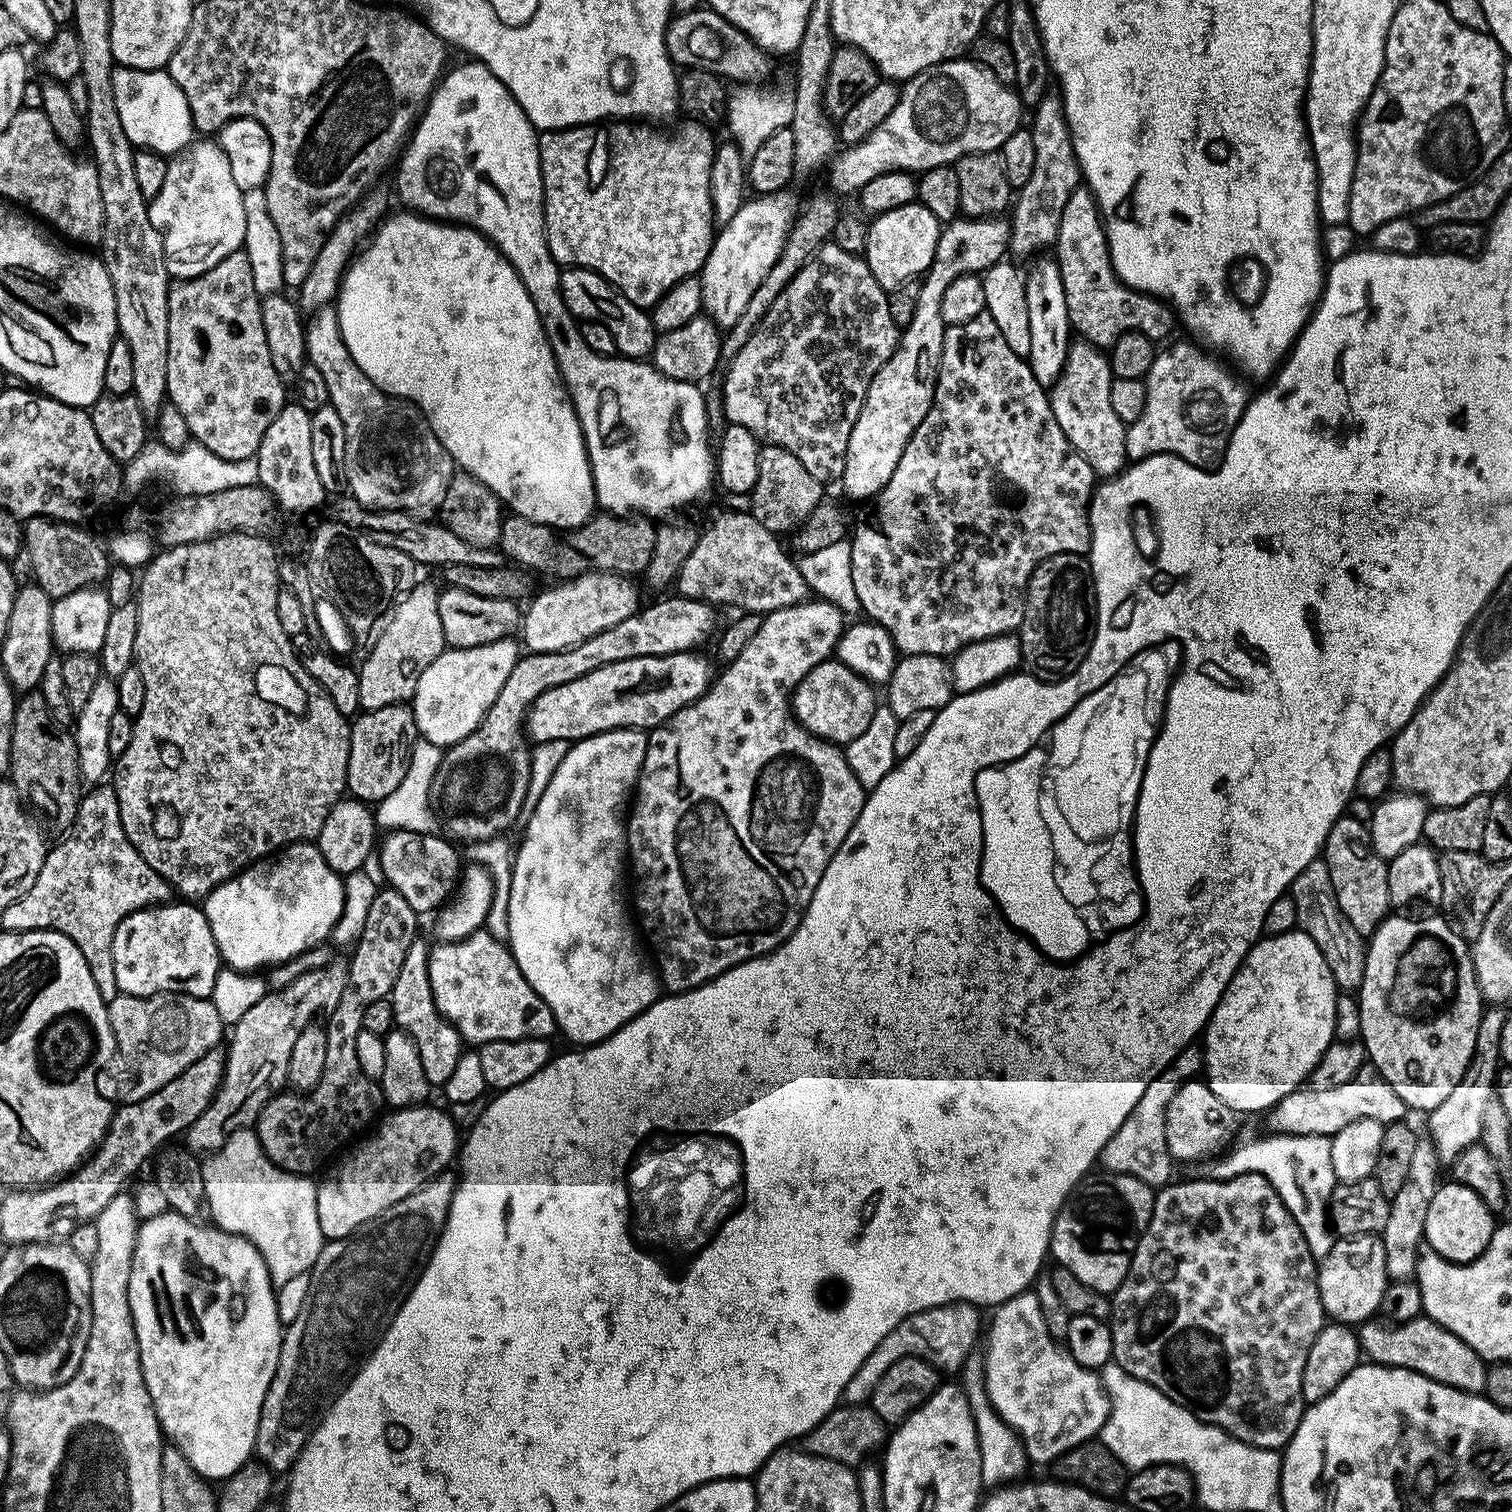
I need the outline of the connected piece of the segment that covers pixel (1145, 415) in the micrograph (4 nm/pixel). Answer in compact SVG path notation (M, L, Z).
M1180 340L1157 351L1154 366L1150 366L1143 379L1146 406L1142 406L1142 414L1126 428L1129 461L1165 452L1199 468L1212 470L1223 458L1234 426L1249 402L1250 392L1244 389L1245 381L1239 375L1232 376L1231 367L1220 365L1219 355L1199 343L1191 343Z

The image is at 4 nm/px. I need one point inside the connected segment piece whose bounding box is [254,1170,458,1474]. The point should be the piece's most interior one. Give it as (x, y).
(357, 1284)

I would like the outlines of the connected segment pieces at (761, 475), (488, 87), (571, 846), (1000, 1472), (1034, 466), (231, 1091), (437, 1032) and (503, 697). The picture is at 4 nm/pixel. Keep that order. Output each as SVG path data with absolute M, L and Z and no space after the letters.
M768 444L761 447L760 457L758 458L758 480L754 486L754 490L750 493L750 511L754 518L758 518L758 522L762 522L762 526L766 526L777 534L791 533L800 527L804 520L814 510L814 506L818 506L822 495L821 481L814 478L814 474L810 474L810 470L806 470L806 466L802 466L802 462L798 462L798 458L794 458L794 454L790 454L785 448L779 448L777 444Z
M468 62L472 64L464 64L461 68L456 68L453 70L452 73L449 71L447 75L443 77L437 83L422 115L419 117L418 123L415 125L414 131L411 133L410 139L407 141L406 147L403 149L402 155L399 157L398 163L395 165L396 168L396 192L400 195L400 200L405 209L411 210L421 216L427 216L433 220L439 220L441 222L451 222L454 224L459 224L466 228L472 228L475 232L481 232L483 236L485 236L488 241L490 241L502 255L514 266L514 270L516 271L516 275L519 276L520 281L526 286L526 290L532 296L532 301L534 302L534 306L538 310L538 314L540 315L540 321L542 322L542 330L546 334L546 342L550 342L550 350L554 354L554 362L558 366L558 370L560 371L560 377L564 379L564 385L566 386L566 390L570 394L570 398L572 399L572 405L574 406L574 410L578 414L578 422L580 423L580 429L582 430L582 434L584 435L584 445L586 446L586 450L588 451L588 465L592 468L592 481L594 482L594 490L596 491L596 503L599 505L601 509L605 513L611 514L613 516L626 516L629 514L643 514L649 518L657 518L656 516L664 516L660 518L668 518L671 517L673 514L679 513L676 512L679 508L684 508L687 504L692 504L695 500L700 500L703 498L704 495L708 492L708 487L711 484L714 484L714 448L713 445L708 445L708 431L710 431L710 425L708 422L708 415L705 410L704 406L704 397L705 393L703 391L699 392L697 385L693 383L691 380L675 380L674 378L670 378L666 374L662 374L660 371L656 369L650 362L645 362L643 359L640 358L629 358L627 356L621 356L619 354L615 356L603 356L602 354L598 354L594 350L590 350L590 346L586 346L586 338L582 338L582 334L580 333L580 324L578 323L575 316L573 316L572 311L568 309L566 306L566 302L562 298L562 290L560 289L560 273L562 271L561 265L557 264L556 260L550 254L550 250L548 249L548 235L544 233L544 179L542 178L542 174L540 173L540 141L538 139L538 132L537 129L533 128L531 122L526 118L526 114L522 110L522 106L518 106L518 102L515 98L510 94L510 90L503 84L498 77L490 71L489 68L485 66L485 64L481 64L479 62Z
M616 728L612 732L599 732L597 736L588 736L585 740L577 740L571 745L569 752L554 770L554 778L550 778L550 786L546 786L546 794L542 794L534 814L523 825L524 841L514 852L512 861L512 885L510 886L509 902L509 938L507 943L512 950L512 956L518 962L526 982L539 994L550 1006L550 1010L556 1019L557 1029L568 1040L573 1040L573 1045L587 1046L596 1044L615 1032L626 1022L630 1022L639 1012L646 1010L653 1004L662 992L660 977L653 965L640 960L640 948L636 945L638 932L624 921L624 904L626 908L626 896L616 887L620 884L620 875L626 872L626 849L628 837L626 835L626 813L630 808L630 797L633 795L636 781L640 778L642 762L646 758L646 746L648 737L643 731L635 728Z
M972 1354L964 1361L962 1369L962 1387L966 1398L970 1402L972 1417L976 1419L976 1433L980 1443L980 1478L985 1485L1007 1486L1019 1481L1024 1467L1029 1467L1030 1461L1024 1452L1024 1443L1010 1426L1002 1422L1002 1418L992 1409L984 1385L984 1362L979 1355Z
M982 311L970 318L970 322L947 325L930 410L914 430L910 442L906 442L906 450L902 450L902 458L898 458L898 466L894 466L890 482L886 482L883 490L871 501L872 509L854 524L854 531L850 536L854 590L858 594L860 612L868 615L865 617L871 623L881 624L891 634L897 649L909 656L930 654L951 658L968 644L1015 633L1024 617L1024 591L1028 589L1028 580L1033 570L1048 556L1063 552L1084 554L1091 549L1092 527L1088 524L1088 506L1092 503L1093 491L1092 467L1088 465L1086 458L1079 456L1066 434L1062 434L1052 413L1049 393L1035 380L1027 359L1014 354L1014 350L1006 346L1002 330L998 330L988 311Z
M340 958L333 959L331 964L324 968L310 970L280 991L269 991L260 1002L256 1002L242 1015L238 1023L232 1026L225 1051L224 1072L220 1089L212 1099L212 1105L189 1126L186 1139L187 1147L193 1153L211 1154L217 1152L228 1141L228 1136L243 1128L252 1128L258 1114L272 1101L285 1087L288 1078L289 1060L291 1051L294 1050L295 1040L305 1026L317 1019L319 1012L331 1014L338 1006L338 998L342 998L342 990L348 981L348 965Z
M417 938L410 950L406 950L406 959L402 961L402 970L394 978L391 1001L396 1019L395 1027L410 1034L414 1046L418 1046L418 1059L422 1061L422 1074L426 1074L429 1085L443 1086L450 1079L458 1058L463 1056L466 1045L460 1039L458 1030L440 1013L430 990L430 970L428 969L429 941Z
M679 594L671 595L653 604L645 603L630 618L618 622L618 626L610 626L610 630L602 630L602 634L594 634L594 638L586 638L586 642L573 648L521 655L480 725L443 753L441 765L434 774L429 790L431 809L438 817L439 827L444 827L442 832L447 839L453 842L489 840L507 833L507 828L520 820L532 765L530 744L525 739L526 717L532 703L543 692L574 682L574 678L582 678L582 674L610 662L687 652L711 634L717 612L713 605Z

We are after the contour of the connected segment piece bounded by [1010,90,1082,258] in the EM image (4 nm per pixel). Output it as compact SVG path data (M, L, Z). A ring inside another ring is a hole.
M1050 90L1042 98L1042 102L1038 102L1038 106L1031 109L1030 116L1034 138L1034 171L1030 173L1030 182L1026 182L1026 186L1022 186L1015 193L1014 203L1010 208L1010 252L1011 255L1026 256L1025 258L1032 258L1055 245L1058 222L1062 222L1066 198L1070 198L1073 190L1082 184L1080 163L1074 154L1074 142L1064 113L1063 96L1059 91Z

